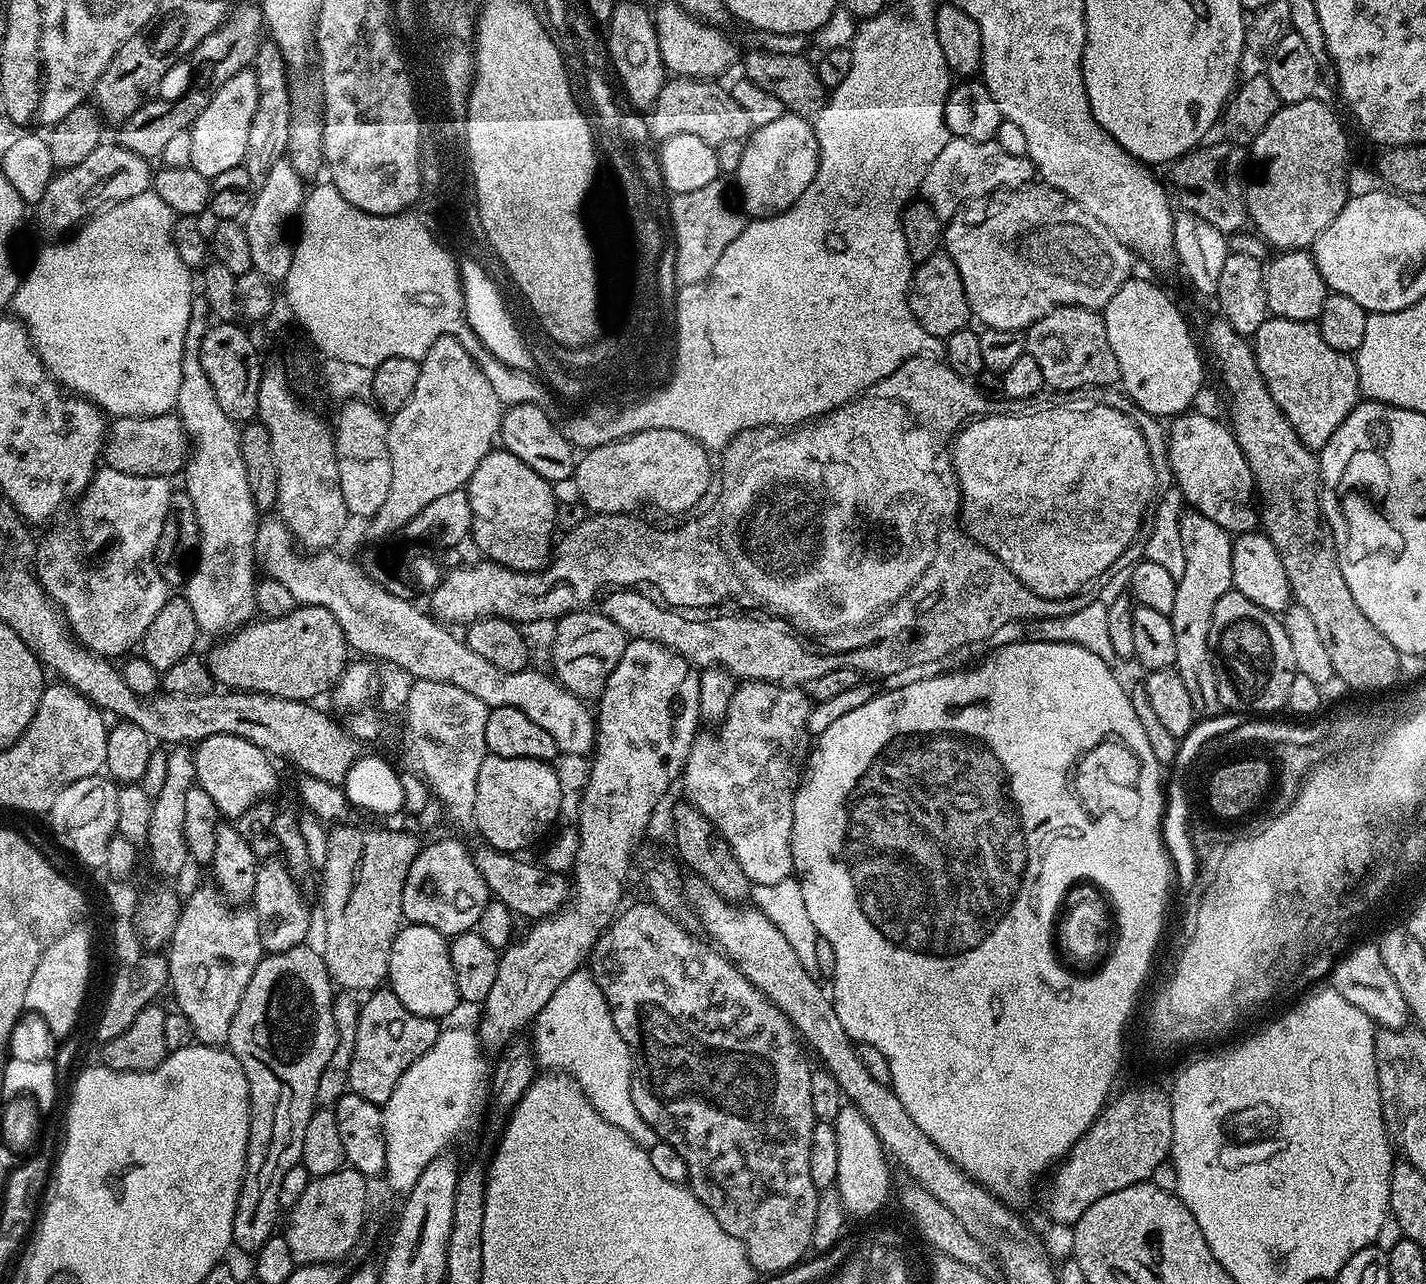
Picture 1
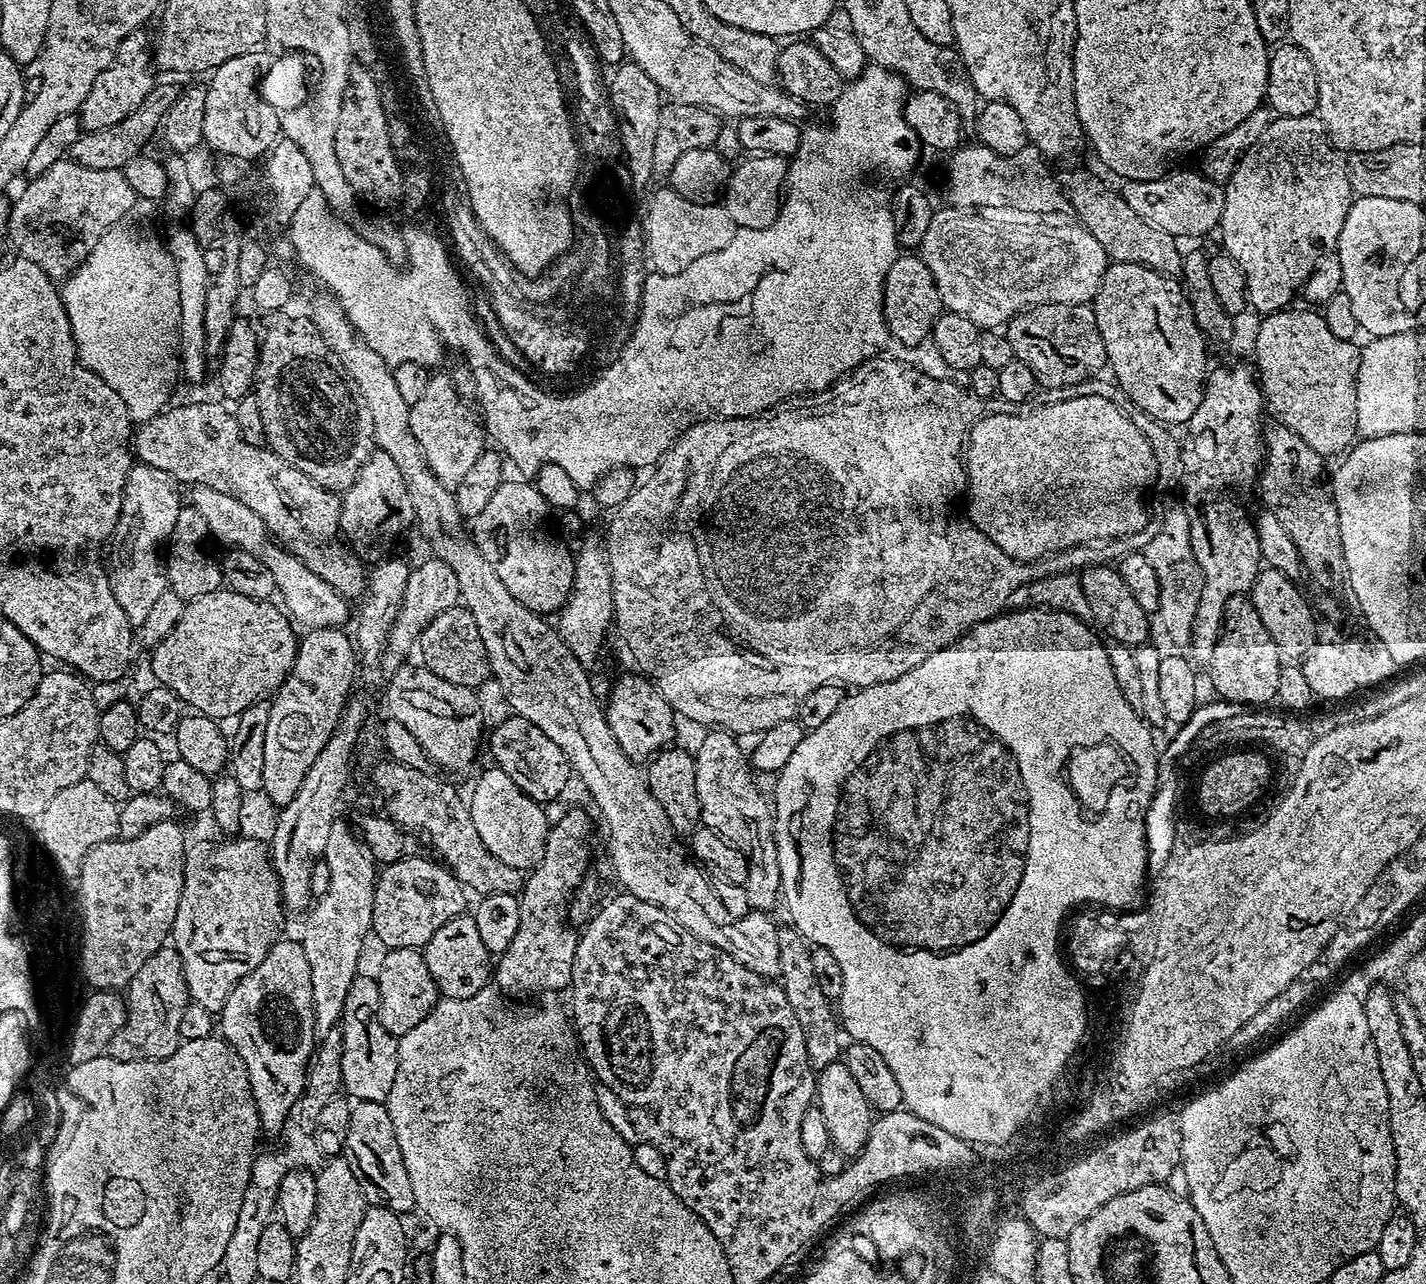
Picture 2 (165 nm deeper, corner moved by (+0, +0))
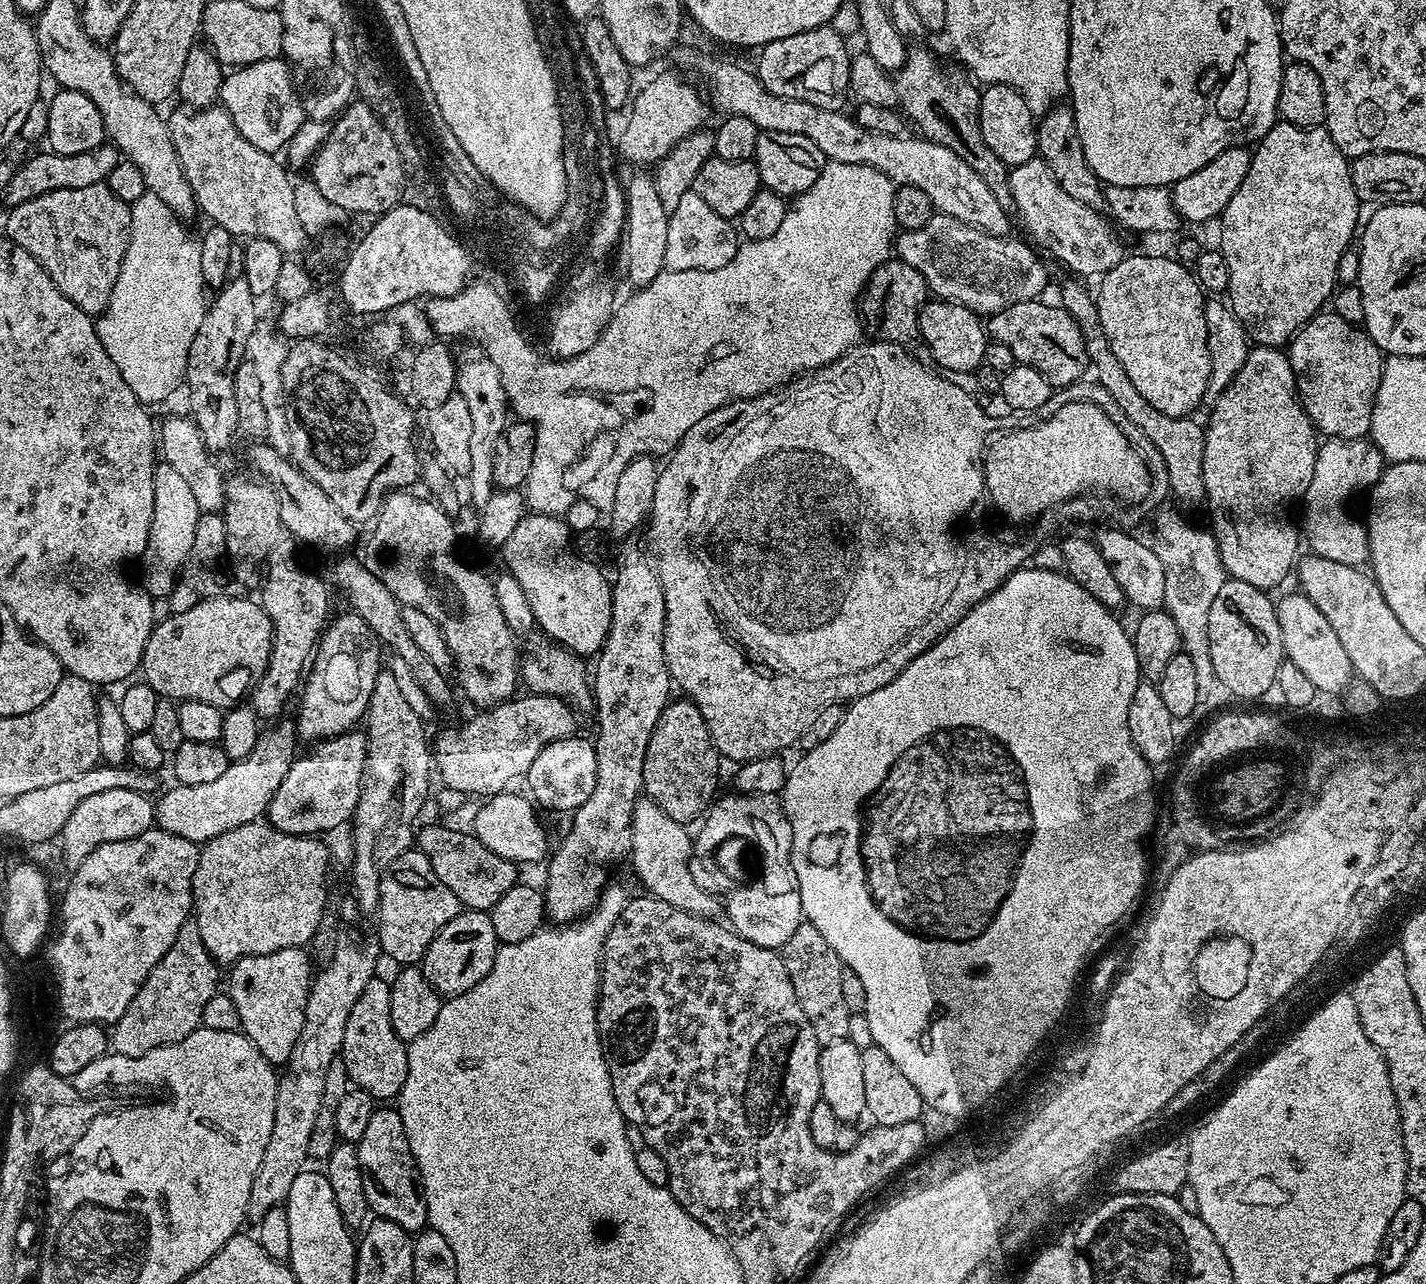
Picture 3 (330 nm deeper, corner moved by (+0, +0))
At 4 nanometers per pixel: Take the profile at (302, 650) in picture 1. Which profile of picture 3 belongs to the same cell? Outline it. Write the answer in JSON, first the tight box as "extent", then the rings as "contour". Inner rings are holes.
{"extent":[142,595,272,710],"contour":[[[239,595],[234,596],[210,596],[201,598],[194,606],[190,606],[190,610],[185,612],[172,612],[164,621],[157,623],[153,627],[150,638],[146,642],[146,650],[142,661],[143,683],[146,683],[155,690],[157,696],[167,698],[173,702],[183,702],[185,700],[197,700],[198,702],[206,702],[210,706],[221,710],[231,709],[233,706],[239,705],[245,699],[246,693],[249,691],[250,685],[254,678],[259,678],[264,673],[264,669],[268,665],[268,659],[271,656],[272,648],[272,623],[263,607],[255,599],[240,600]]]}

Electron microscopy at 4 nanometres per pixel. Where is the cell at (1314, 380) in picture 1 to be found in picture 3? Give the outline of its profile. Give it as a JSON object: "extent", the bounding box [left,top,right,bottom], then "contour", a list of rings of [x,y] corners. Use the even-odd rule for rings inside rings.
{"extent":[1286,311,1385,440],"contour":[[[1321,311],[1296,330],[1296,335],[1286,348],[1288,360],[1296,375],[1296,390],[1300,394],[1300,402],[1316,425],[1317,433],[1337,440],[1359,440],[1372,431],[1372,407],[1378,394],[1385,357],[1363,327],[1352,328],[1346,317],[1328,311]]]}

